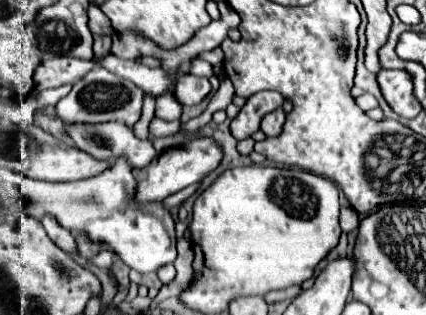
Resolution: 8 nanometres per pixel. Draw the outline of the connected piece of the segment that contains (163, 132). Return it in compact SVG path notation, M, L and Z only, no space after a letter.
M153 118L151 126L149 126L149 132L155 134L155 136L171 136L171 134L177 134L179 130L181 130L181 122L179 122L179 120L165 122L165 120Z

